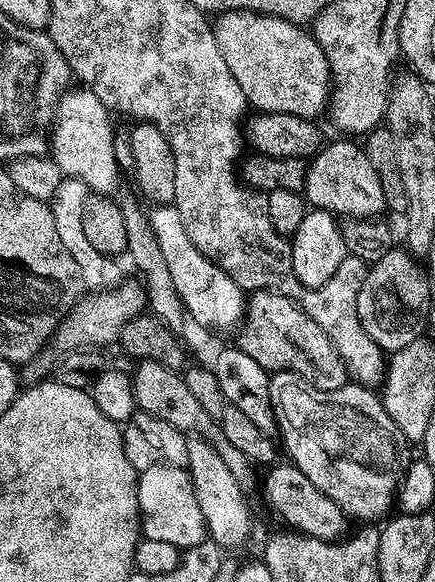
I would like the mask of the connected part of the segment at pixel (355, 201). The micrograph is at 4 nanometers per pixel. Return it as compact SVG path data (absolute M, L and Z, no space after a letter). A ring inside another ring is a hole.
M338 138L339 140L322 145L316 154L308 161L305 171L305 189L303 191L306 201L314 209L323 209L334 215L346 218L370 218L380 215L386 209L383 186L379 184L379 176L367 159L364 147L360 143L353 143L349 138Z

